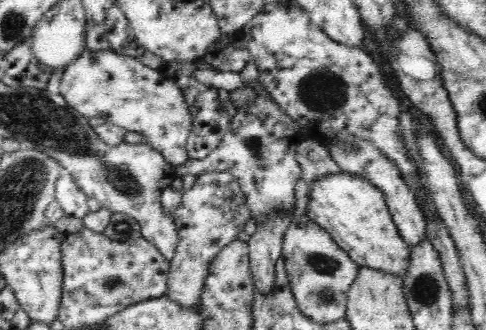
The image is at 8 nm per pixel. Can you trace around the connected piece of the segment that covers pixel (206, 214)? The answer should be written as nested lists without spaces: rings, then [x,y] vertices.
[[[211,171],[202,172],[196,176],[196,181],[191,189],[185,190],[182,194],[182,201],[179,208],[173,213],[175,225],[177,225],[177,234],[179,235],[179,242],[175,256],[170,260],[170,270],[167,276],[167,292],[165,295],[169,299],[175,301],[176,304],[184,308],[194,308],[199,306],[201,300],[201,292],[203,292],[203,284],[205,278],[209,276],[209,264],[211,260],[233,240],[244,236],[245,224],[251,220],[251,209],[245,203],[245,193],[239,186],[237,177],[229,172]]]

